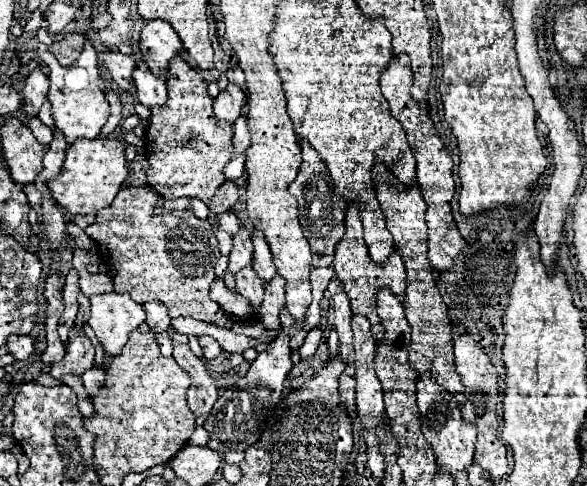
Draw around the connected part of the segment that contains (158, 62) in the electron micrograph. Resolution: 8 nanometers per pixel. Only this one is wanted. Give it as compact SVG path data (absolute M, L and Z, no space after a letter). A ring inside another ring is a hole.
M152 20L140 30L140 50L146 66L158 76L164 74L172 56L182 50L182 42L168 22Z

